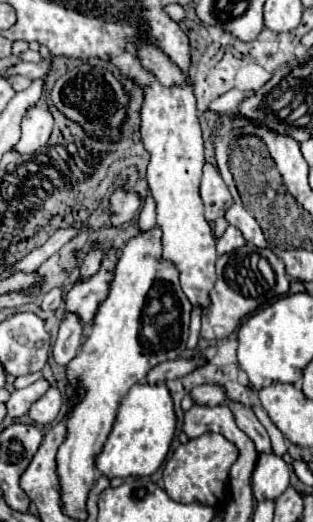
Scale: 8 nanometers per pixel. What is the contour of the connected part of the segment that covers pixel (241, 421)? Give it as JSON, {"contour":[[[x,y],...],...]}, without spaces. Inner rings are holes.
{"contour":[[[229,404],[229,408],[235,414],[235,422],[237,426],[255,442],[255,448],[259,454],[271,454],[273,446],[271,446],[271,438],[267,434],[267,430],[263,428],[263,424],[257,420],[257,416],[253,414],[251,408],[243,406],[243,404]]]}

